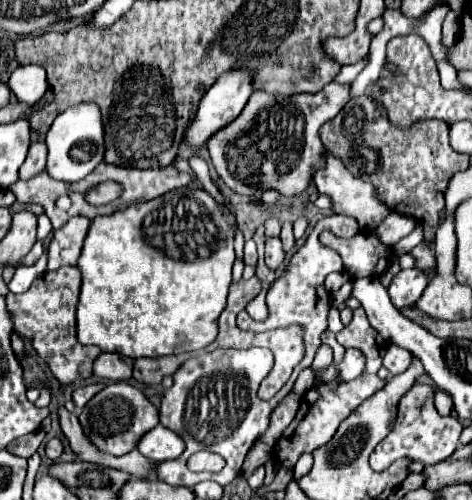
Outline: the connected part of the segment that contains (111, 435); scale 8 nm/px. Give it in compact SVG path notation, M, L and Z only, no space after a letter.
M112 382L84 406L78 420L84 434L98 450L112 456L122 456L136 448L138 440L160 422L160 416L156 406L150 404L150 400L136 386L128 382Z

